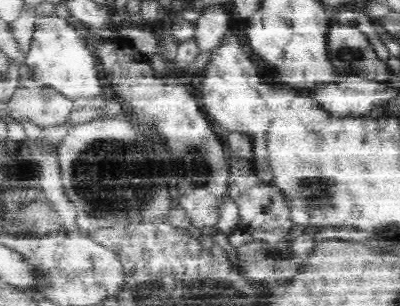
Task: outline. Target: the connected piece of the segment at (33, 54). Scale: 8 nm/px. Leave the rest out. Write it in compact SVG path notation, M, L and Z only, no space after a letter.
M39 16L32 32L25 65L45 84L59 90L68 98L96 96L104 92L104 74L100 72L100 62L90 50L88 40L78 34L78 28L66 22L62 16Z

